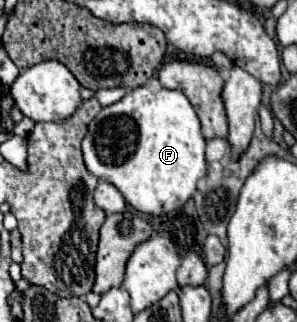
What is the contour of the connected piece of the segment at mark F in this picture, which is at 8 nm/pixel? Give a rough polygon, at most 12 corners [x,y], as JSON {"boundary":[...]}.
{"boundary":[[156,74],[102,107],[82,153],[136,211],[164,215],[208,171],[182,91]]}

